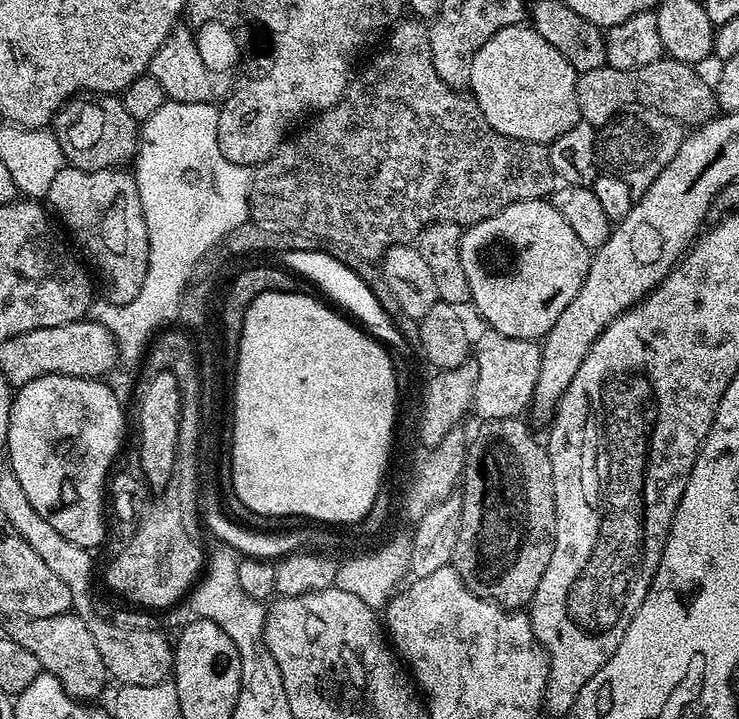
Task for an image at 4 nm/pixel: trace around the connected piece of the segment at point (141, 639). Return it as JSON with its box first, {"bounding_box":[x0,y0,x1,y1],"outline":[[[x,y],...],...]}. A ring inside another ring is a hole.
{"bounding_box":[88,619,174,686],"outline":[[[111,619],[88,620],[90,634],[94,634],[94,646],[102,654],[109,677],[117,680],[117,685],[133,684],[134,686],[154,686],[163,684],[174,672],[174,644],[159,627],[127,628],[112,623]]]}

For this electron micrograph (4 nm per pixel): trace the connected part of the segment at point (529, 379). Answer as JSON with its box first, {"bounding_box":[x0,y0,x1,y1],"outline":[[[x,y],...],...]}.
{"bounding_box":[472,331,541,421],"outline":[[[485,331],[485,336],[474,344],[474,359],[478,362],[478,386],[474,390],[472,407],[481,421],[498,418],[519,417],[520,411],[531,405],[534,386],[538,382],[538,366],[540,365],[541,345],[534,340],[510,338],[501,332]]]}

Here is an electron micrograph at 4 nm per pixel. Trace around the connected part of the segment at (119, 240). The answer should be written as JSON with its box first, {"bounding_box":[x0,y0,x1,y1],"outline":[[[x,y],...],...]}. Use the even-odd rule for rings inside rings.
{"bounding_box":[46,166,148,304],"outline":[[[66,166],[54,174],[46,197],[47,207],[60,215],[61,222],[92,259],[91,267],[100,271],[108,287],[107,299],[114,304],[138,298],[148,269],[148,231],[146,218],[142,218],[140,189],[135,175],[126,171],[115,167],[83,172]]]}

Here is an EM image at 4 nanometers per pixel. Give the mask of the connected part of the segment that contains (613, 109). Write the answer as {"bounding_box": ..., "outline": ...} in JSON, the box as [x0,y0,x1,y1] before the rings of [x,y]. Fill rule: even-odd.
{"bounding_box":[576,58,718,130],"outline":[[[661,58],[650,62],[650,66],[638,66],[634,70],[618,70],[605,66],[598,70],[581,72],[576,78],[580,119],[593,124],[599,130],[615,120],[629,106],[639,106],[644,110],[666,114],[685,126],[704,124],[717,115],[718,105],[713,85],[709,81],[707,84],[696,72],[699,71],[693,65],[671,58]]]}

